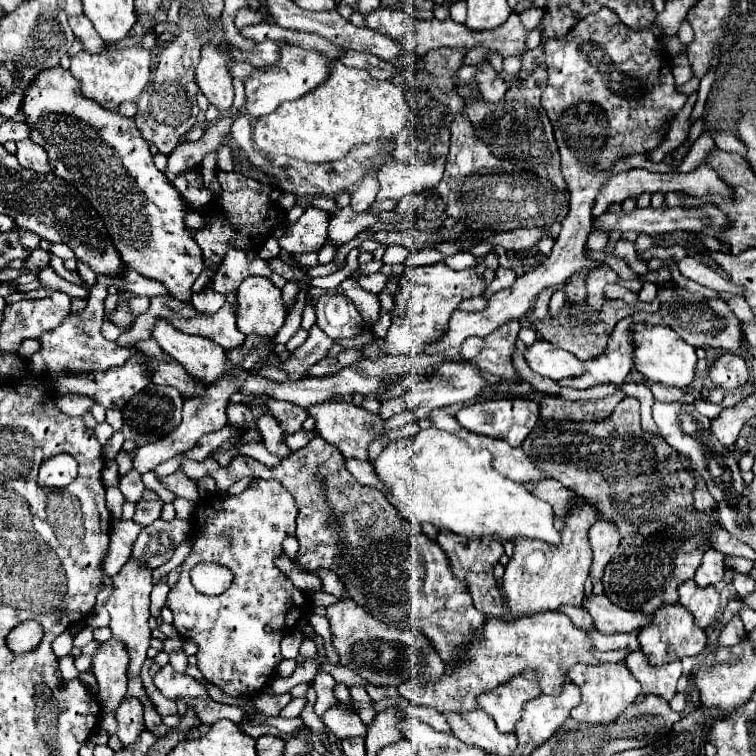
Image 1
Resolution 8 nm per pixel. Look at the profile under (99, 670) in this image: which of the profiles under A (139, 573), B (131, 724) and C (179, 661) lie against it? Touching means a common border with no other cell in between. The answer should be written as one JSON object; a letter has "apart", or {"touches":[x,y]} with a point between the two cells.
{"A":{"touches":[126,648]},"B":{"touches":[119,704]},"C":"apart"}

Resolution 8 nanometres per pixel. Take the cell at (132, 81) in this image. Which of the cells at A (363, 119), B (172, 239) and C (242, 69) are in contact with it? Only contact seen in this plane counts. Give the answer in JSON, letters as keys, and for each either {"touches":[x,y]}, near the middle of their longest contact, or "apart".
{"A":"apart","B":{"touches":[88,97]},"C":"apart"}

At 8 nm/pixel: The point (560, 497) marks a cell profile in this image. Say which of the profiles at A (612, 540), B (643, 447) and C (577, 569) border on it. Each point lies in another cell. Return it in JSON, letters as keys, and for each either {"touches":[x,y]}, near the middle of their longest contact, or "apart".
{"A":"apart","B":{"touches":[563,484]},"C":{"touches":[569,512]}}

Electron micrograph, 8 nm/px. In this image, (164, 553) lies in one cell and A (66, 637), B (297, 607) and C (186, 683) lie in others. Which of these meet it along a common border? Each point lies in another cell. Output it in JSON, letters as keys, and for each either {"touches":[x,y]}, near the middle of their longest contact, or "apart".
{"A":"apart","B":{"touches":[192,526]},"C":"apart"}

